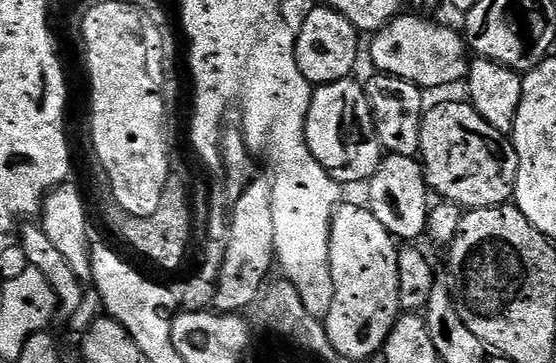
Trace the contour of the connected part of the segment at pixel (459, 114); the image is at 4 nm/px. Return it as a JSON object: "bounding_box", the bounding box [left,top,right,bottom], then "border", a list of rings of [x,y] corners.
{"bounding_box":[419,100,519,210],"border":[[[451,100],[432,108],[430,105],[423,113],[419,156],[427,187],[436,197],[452,200],[465,210],[496,208],[515,195],[519,159],[504,132],[489,126],[470,103],[462,103]]]}

